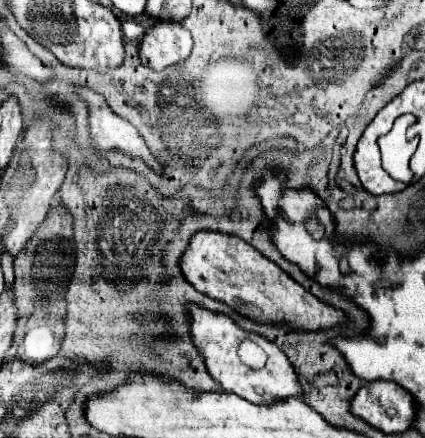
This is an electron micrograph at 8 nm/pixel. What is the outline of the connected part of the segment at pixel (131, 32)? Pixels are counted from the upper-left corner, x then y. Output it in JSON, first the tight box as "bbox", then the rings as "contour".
{"bbox":[122,22,146,42],"contour":[[[122,22],[122,30],[124,30],[124,38],[132,42],[140,42],[146,34],[146,28],[136,22]]]}

